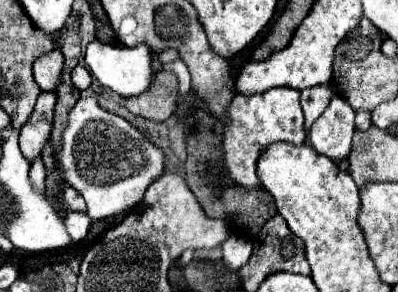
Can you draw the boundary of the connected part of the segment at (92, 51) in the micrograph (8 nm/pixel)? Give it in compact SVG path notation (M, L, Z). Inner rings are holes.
M97 38L91 40L85 48L85 66L99 80L101 86L111 88L119 96L135 96L145 92L155 74L151 70L151 50L145 44L139 44L135 48L127 48L127 46L119 48L119 46L103 44Z

